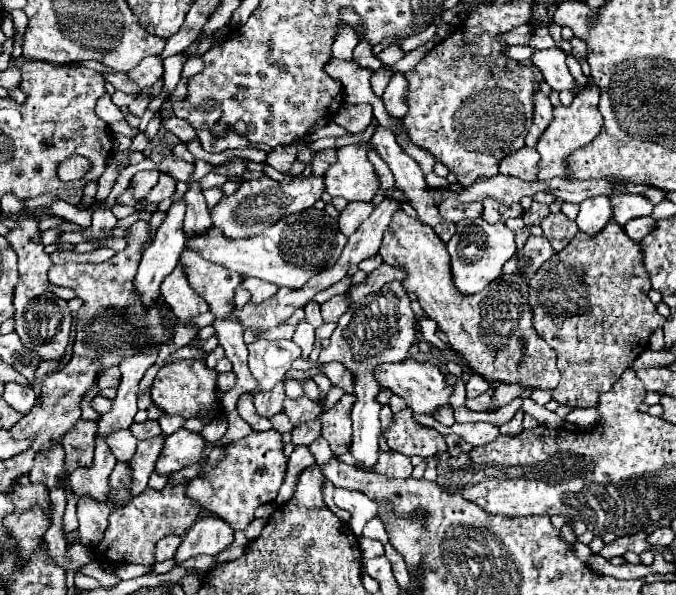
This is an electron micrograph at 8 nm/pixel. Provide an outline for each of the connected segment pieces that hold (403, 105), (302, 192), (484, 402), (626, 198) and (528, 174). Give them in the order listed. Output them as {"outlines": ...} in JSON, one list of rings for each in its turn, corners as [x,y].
{"outlines":[[[[394,73],[382,95],[386,111],[394,117],[404,117],[408,111],[408,103],[406,103],[408,89],[406,87],[408,87],[408,79],[404,77],[404,73]]],[[[314,175],[294,181],[274,181],[270,177],[244,181],[234,195],[224,197],[218,205],[212,207],[210,211],[212,223],[214,227],[222,229],[222,233],[230,239],[254,237],[262,233],[266,227],[274,225],[278,219],[292,215],[298,209],[306,209],[308,205],[314,205],[322,197],[322,191],[324,191],[324,179]]],[[[491,385],[489,389],[484,392],[482,395],[473,398],[466,399],[464,405],[468,407],[468,409],[476,412],[486,412],[490,405],[492,404],[492,395],[496,389],[495,385]]],[[[624,193],[624,195],[612,195],[610,199],[614,203],[614,219],[618,219],[618,223],[624,223],[624,225],[630,219],[652,215],[652,209],[654,209],[654,203],[646,195]]],[[[522,147],[522,151],[516,151],[514,155],[508,155],[506,159],[502,159],[500,173],[520,177],[524,181],[536,181],[538,179],[536,177],[538,175],[538,161],[540,161],[540,155],[536,149]]]]}

